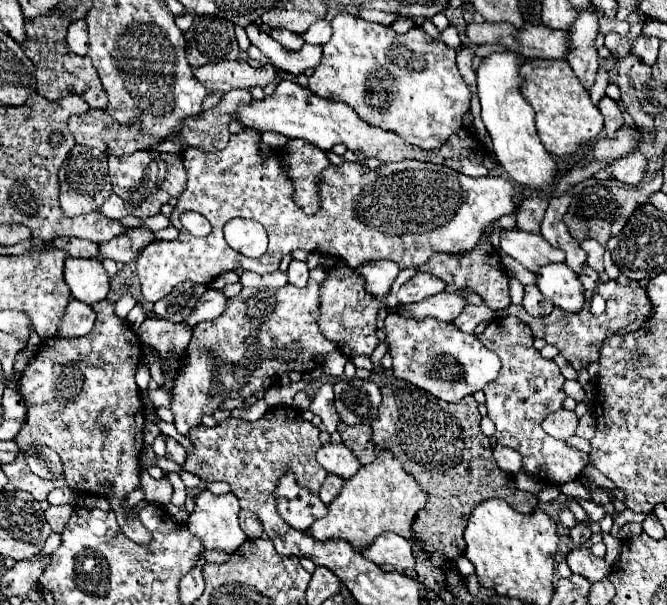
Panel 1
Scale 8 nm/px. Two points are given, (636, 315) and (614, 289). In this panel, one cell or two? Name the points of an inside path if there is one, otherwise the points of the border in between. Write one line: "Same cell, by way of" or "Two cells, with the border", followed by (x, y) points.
Same cell, by way of (623, 303)

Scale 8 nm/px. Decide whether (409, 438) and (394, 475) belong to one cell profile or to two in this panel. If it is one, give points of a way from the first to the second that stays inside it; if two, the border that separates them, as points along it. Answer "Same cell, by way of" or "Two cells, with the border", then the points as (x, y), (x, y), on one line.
Two cells, with the border (377, 450), (391, 451), (392, 455), (403, 465), (403, 468), (415, 478), (416, 483), (427, 493), (427, 503), (422, 510), (419, 510), (412, 527)

